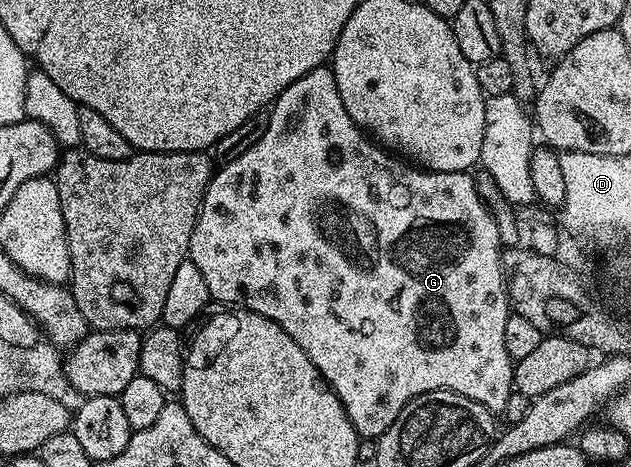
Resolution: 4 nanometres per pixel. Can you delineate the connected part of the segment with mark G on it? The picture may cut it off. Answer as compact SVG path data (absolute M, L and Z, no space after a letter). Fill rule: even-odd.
M327 65L306 72L306 76L287 86L270 107L268 127L262 140L258 140L250 152L242 152L238 160L223 163L213 173L188 245L188 258L198 264L213 299L232 308L252 310L281 326L292 337L294 344L298 344L298 348L310 356L320 375L328 381L328 387L336 393L338 400L342 400L342 408L346 408L346 416L350 416L350 424L354 424L356 433L361 438L377 440L384 435L386 428L390 428L390 424L394 424L394 420L398 420L398 412L402 412L406 403L431 390L449 390L461 394L482 404L493 415L503 415L506 400L510 400L514 393L514 363L504 351L510 301L501 255L496 215L489 203L480 197L477 179L468 172L438 172L417 168L381 149L346 112L338 84Z

